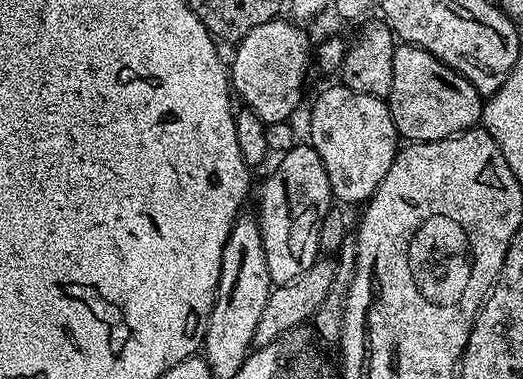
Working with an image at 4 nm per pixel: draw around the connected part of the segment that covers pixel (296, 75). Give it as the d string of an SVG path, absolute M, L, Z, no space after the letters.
M274 20L267 24L259 24L259 28L251 28L243 40L236 43L235 62L231 66L231 90L238 99L242 98L244 109L255 112L263 123L289 122L292 114L296 112L301 97L305 94L305 77L309 74L311 66L311 46L309 38L292 21L281 22Z

